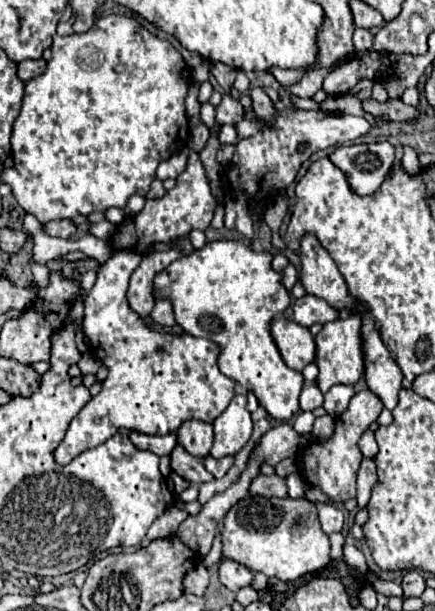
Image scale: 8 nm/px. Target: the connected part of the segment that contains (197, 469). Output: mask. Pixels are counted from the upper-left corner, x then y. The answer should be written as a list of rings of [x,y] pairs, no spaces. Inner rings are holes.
[[[176,445],[174,451],[170,453],[170,467],[174,473],[178,473],[180,477],[192,481],[192,483],[204,483],[204,481],[214,481],[214,477],[206,471],[202,459],[190,455],[182,445]]]

